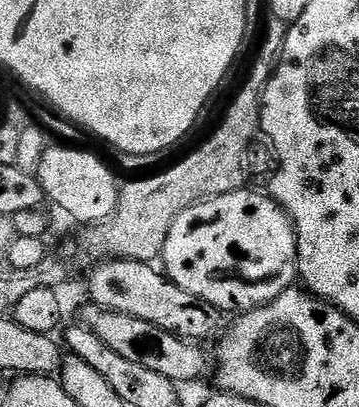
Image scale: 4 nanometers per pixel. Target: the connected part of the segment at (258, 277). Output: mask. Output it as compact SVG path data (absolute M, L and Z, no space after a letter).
M251 189L234 190L225 196L207 198L204 202L195 202L185 208L185 212L181 212L181 216L177 216L173 222L161 255L162 269L170 282L224 312L246 312L261 308L277 300L281 292L292 289L297 282L299 257L295 226L270 194L258 194Z

